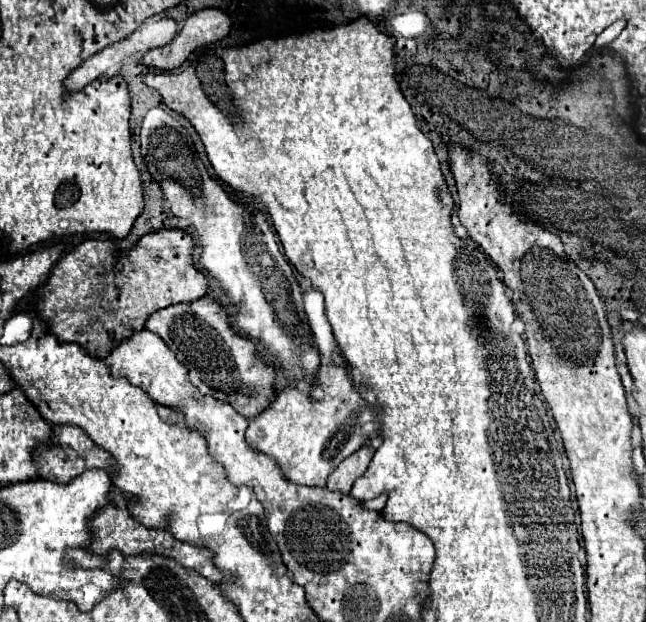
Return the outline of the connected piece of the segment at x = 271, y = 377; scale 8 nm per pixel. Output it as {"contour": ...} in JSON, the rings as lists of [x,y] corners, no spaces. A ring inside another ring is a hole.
{"contour":[[[203,297],[191,303],[159,309],[153,313],[153,333],[159,335],[187,367],[191,383],[197,385],[203,395],[211,393],[217,399],[233,403],[233,407],[237,407],[237,411],[247,419],[257,417],[257,413],[269,407],[275,395],[275,367],[267,367],[267,363],[257,355],[251,339],[237,335],[229,327],[227,315],[217,301]]]}

